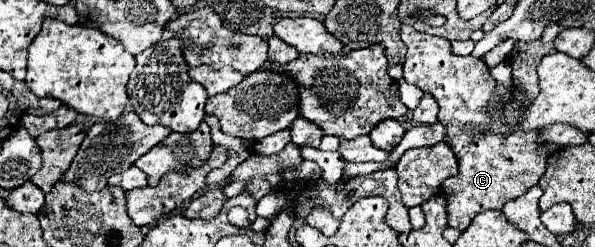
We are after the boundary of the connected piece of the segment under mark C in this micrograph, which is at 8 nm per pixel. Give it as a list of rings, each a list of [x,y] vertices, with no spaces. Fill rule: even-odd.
[[[403,23],[399,29],[401,41],[407,45],[407,57],[403,63],[403,79],[417,85],[421,91],[435,97],[439,103],[439,121],[447,125],[445,141],[451,143],[457,161],[459,173],[453,179],[443,183],[443,191],[453,191],[447,195],[447,219],[449,227],[465,231],[471,219],[487,209],[503,209],[511,199],[523,195],[529,187],[537,185],[545,171],[547,157],[537,155],[539,143],[533,139],[537,131],[519,131],[507,133],[509,125],[517,123],[521,117],[521,103],[509,99],[505,103],[503,119],[489,119],[485,115],[487,101],[493,95],[495,79],[489,73],[489,67],[477,57],[457,57],[451,53],[451,41],[419,33],[411,25]]]

